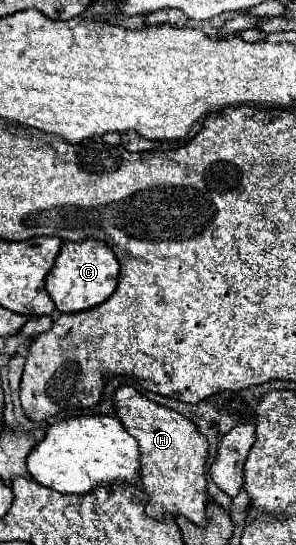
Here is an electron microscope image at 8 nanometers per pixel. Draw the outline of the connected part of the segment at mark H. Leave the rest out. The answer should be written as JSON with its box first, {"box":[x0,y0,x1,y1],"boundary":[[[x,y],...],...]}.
{"box":[114,387,210,527],"boundary":[[[120,387],[114,395],[114,403],[118,419],[122,421],[126,431],[136,437],[140,445],[142,483],[144,491],[150,497],[146,513],[154,519],[160,519],[166,513],[174,517],[184,515],[194,525],[206,527],[206,505],[210,501],[208,481],[204,475],[204,465],[210,447],[206,437],[198,433],[198,427],[190,419],[146,399],[134,387]]]}

